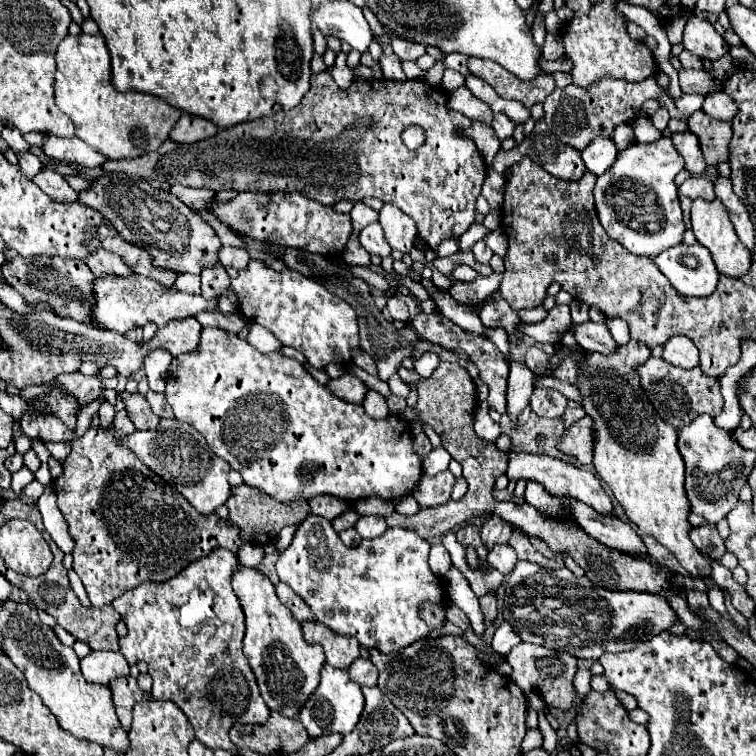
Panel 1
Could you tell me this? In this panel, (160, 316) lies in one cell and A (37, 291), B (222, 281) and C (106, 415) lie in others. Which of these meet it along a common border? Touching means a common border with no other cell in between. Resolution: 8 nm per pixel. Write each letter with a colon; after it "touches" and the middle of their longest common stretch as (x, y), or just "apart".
A: touches (94, 300)
B: touches (207, 299)
C: apart

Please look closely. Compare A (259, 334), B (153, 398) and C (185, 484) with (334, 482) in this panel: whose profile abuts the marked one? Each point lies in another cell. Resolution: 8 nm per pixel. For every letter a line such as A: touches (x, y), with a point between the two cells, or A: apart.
A: touches (259, 350)
B: touches (169, 405)
C: touches (205, 441)

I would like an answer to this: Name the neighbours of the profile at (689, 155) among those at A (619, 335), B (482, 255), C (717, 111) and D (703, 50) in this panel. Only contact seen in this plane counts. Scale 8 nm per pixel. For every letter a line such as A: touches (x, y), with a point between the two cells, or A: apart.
A: apart
B: apart
C: apart
D: apart

